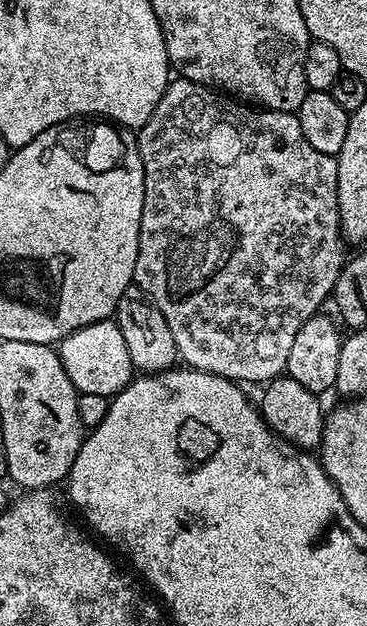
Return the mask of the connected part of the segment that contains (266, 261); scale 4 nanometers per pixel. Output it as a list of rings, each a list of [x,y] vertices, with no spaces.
[[[174,78],[163,93],[155,113],[136,132],[137,148],[143,161],[145,188],[143,189],[143,217],[139,221],[139,253],[135,261],[133,283],[143,289],[145,298],[150,299],[163,312],[164,319],[175,337],[180,362],[197,371],[215,373],[231,379],[238,385],[258,383],[264,385],[285,371],[287,356],[295,342],[295,333],[311,316],[318,314],[321,307],[332,296],[335,281],[346,261],[346,240],[341,233],[341,218],[337,204],[337,160],[327,153],[319,153],[303,137],[303,125],[299,125],[296,114],[291,111],[270,111],[246,105],[233,97],[226,97],[214,88],[189,79]]]

